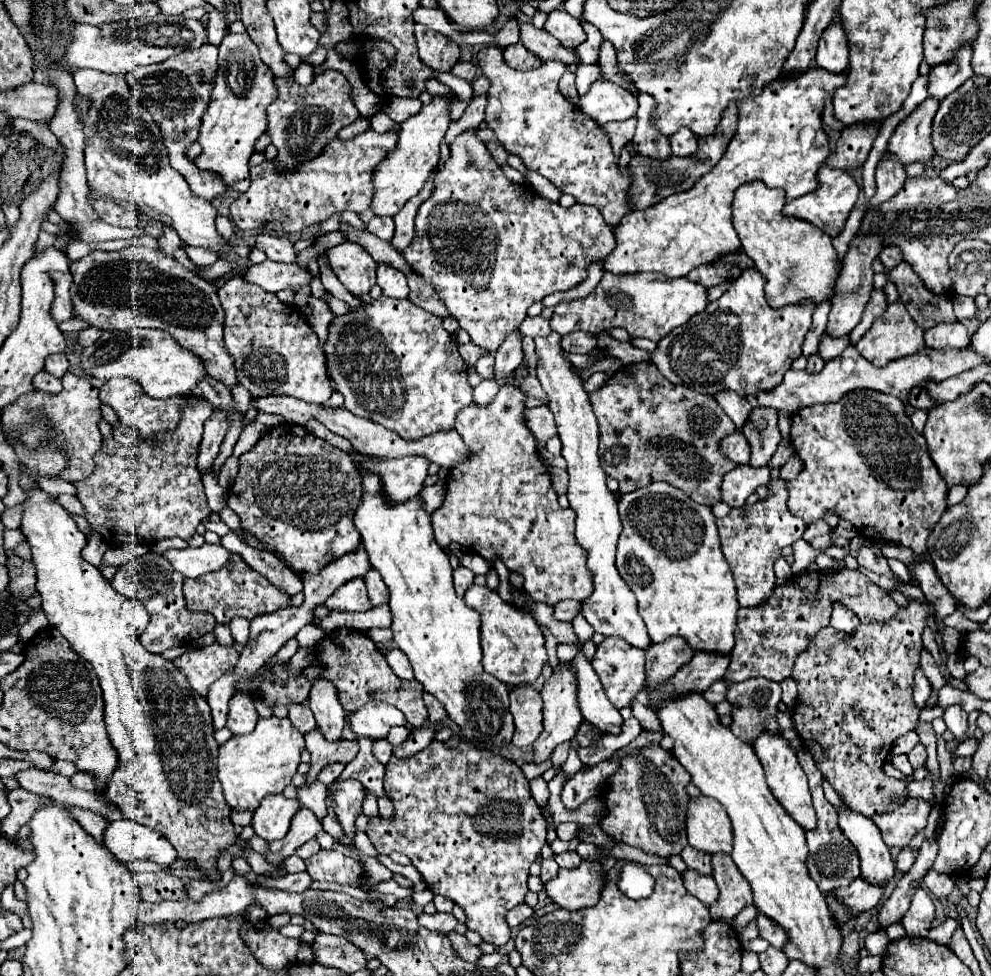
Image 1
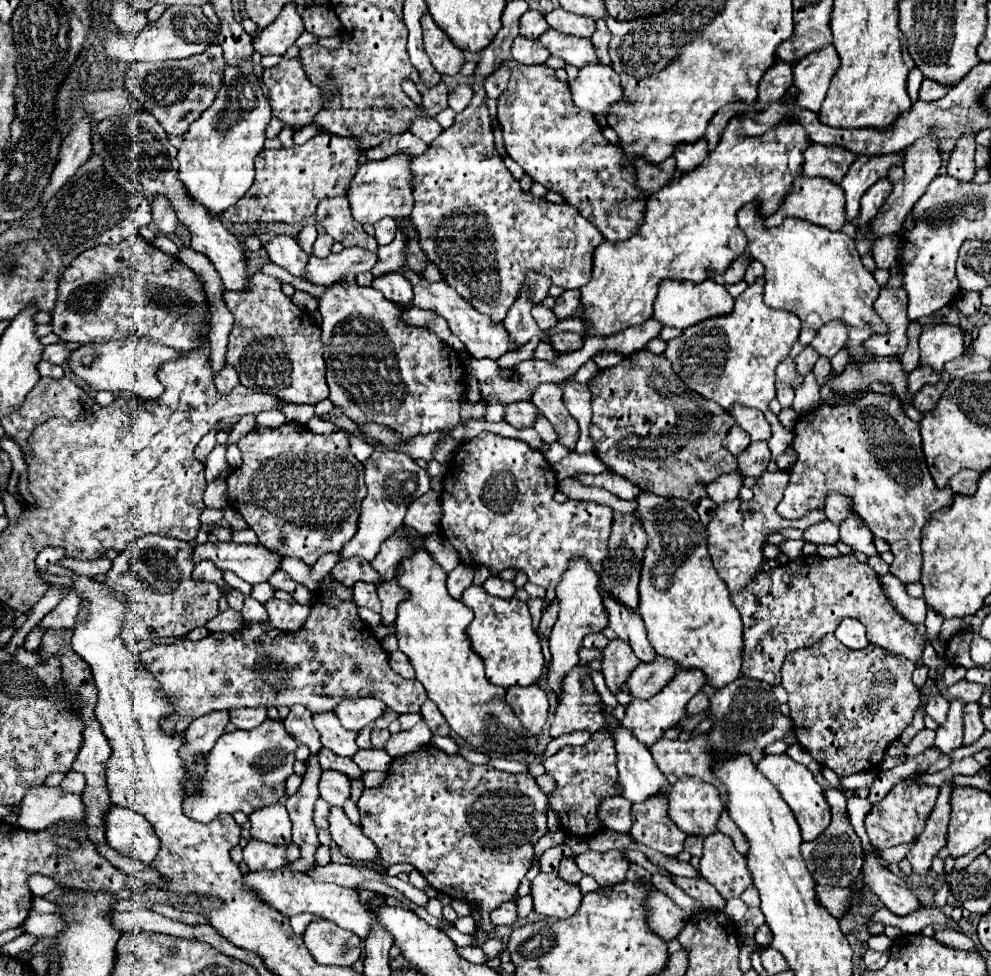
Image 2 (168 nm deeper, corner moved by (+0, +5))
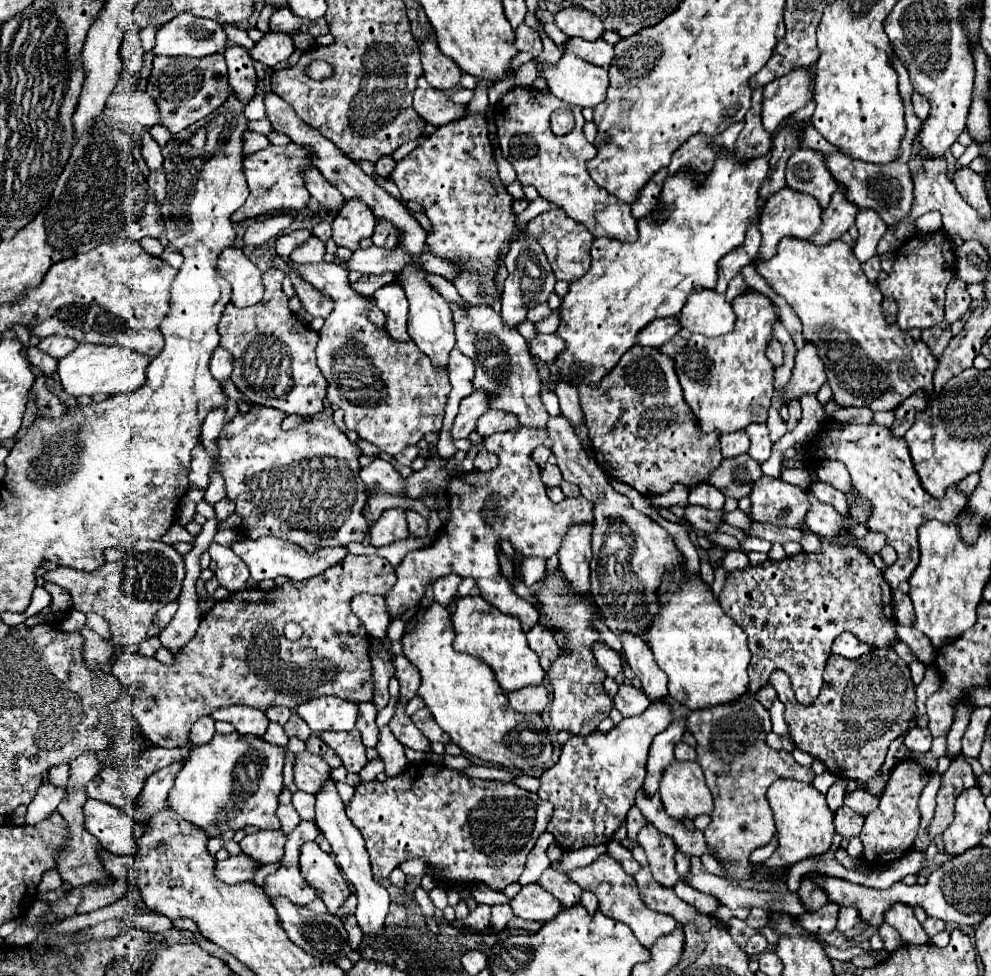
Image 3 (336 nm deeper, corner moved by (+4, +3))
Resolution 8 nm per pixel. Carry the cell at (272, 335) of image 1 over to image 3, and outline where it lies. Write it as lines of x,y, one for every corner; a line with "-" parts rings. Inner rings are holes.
269,268
263,274
265,296
259,304
237,308
227,304
219,322
221,346
233,354
231,380
243,396
259,396
259,402
273,408
299,408
301,416
323,410
323,392
327,382
315,362
315,346
319,334
297,320
287,306
287,296
281,288
285,274

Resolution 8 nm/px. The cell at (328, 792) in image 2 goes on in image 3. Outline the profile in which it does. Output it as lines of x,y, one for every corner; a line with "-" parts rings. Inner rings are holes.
307,750
295,754
293,782
297,790
315,794
321,788
321,784
329,778
331,778
331,768
327,766
327,762
321,756
311,754

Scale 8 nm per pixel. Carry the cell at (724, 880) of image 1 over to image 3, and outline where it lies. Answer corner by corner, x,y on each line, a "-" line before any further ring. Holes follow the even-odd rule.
751,694
739,698
733,704
725,706
715,706
715,708
705,708
705,710
695,710
687,714
687,730
695,736
697,740
697,762
701,764
705,772
705,782
713,794
713,810
711,810
711,824
705,828
705,840
709,848
719,854
719,862
729,870
729,880
737,878
749,878
751,872
751,862
749,856
755,848
767,846
771,838
775,836
775,822
773,822
773,812
771,806
765,798
767,788
779,780
779,778
791,778
799,780
805,784
813,784
815,772
811,766
799,766
791,754
783,754
777,750
771,750
765,744
767,732
771,732
771,718
769,710
765,710

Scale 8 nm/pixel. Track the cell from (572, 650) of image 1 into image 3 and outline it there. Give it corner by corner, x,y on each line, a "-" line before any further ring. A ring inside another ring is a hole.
593,646
593,652
595,652
595,658
597,658
597,662
599,662
599,666
601,666
601,670
605,670
605,674
607,676
611,676
611,678
615,678
617,674
621,674
621,658
609,648
609,646

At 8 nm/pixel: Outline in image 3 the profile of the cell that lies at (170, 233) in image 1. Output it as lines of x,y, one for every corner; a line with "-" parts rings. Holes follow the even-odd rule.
163,168
149,172
149,178
147,178
147,180
149,180
149,188
155,190
157,202
163,204
165,194
167,194
167,180
165,180
165,172
163,172

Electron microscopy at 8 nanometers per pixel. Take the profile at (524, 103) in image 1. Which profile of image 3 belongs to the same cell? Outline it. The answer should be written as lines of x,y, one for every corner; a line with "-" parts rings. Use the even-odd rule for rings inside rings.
513,88
495,106
497,138
503,156
517,170
517,180
521,184
531,184
537,188
539,196
551,204
565,210
569,218
583,224
595,238
607,236
621,242
637,240
637,220
631,216
631,206
611,196
607,190
595,186
589,176
585,162
595,158
597,150
587,142
583,134
583,114
581,108
569,106
575,114
575,128
567,136
555,136
549,128
549,114
565,104
559,102
549,90
535,88

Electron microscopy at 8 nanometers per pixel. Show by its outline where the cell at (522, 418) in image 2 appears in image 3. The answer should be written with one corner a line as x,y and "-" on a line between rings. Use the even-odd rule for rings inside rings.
487,410
487,414
483,414
483,418
479,418
475,432
481,438
487,438
495,432
507,432
517,426
519,426
519,420
513,414
503,412
503,410

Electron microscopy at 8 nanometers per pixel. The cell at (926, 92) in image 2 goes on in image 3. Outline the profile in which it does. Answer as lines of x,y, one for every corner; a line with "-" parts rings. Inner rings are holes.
913,94
913,96
911,96
911,102
913,102
913,108
915,108
917,118
919,118
921,122
925,122
927,116
929,116
929,110
931,110
931,104
927,102
927,98
923,98
923,96
919,96
919,94

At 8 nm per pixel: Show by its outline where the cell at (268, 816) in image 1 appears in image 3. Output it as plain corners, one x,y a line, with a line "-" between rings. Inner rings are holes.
259,830
255,834
247,834
241,842
241,854
255,860
257,866
273,864
283,858
283,846
285,846
285,834
281,830

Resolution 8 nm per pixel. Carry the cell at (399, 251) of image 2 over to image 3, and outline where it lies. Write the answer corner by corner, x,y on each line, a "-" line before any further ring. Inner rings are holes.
383,272
383,274
375,274
375,276
361,276
357,282
351,282
351,288
357,294
363,294
365,298
373,298
373,292
379,290
385,284
391,284
395,280
393,272

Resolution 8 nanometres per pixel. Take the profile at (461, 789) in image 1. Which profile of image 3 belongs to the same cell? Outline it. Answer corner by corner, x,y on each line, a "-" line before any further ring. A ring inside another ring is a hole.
427,760
409,764
403,774
387,778
385,782
359,784
345,810
365,840
375,878
387,878
391,870
409,858
425,858
431,872
439,876
445,886
447,882
453,882
447,886
447,890
465,886
471,888
477,882
483,882
493,890
503,890
507,884
513,884
521,876
527,854
531,852
539,834
547,830
549,818
553,814
551,802
543,802
537,794
517,788
511,782
473,780
457,770
-
515,856
523,856
523,866

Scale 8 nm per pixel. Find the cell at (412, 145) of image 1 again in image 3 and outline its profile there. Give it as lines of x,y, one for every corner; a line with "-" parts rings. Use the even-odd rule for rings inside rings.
347,200
343,210
331,222
333,226
333,242
337,246
345,246
355,252
359,240
369,238
373,234
375,216
361,200

